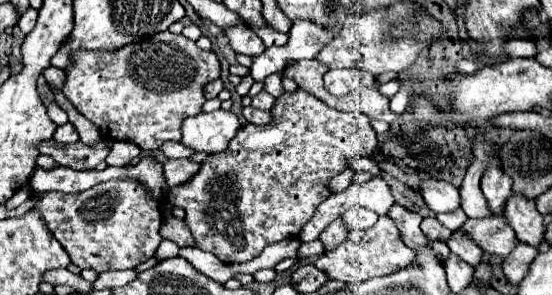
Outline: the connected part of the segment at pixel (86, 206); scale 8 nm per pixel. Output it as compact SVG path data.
M127 178L119 182L103 182L99 186L93 186L89 194L47 192L41 196L35 208L43 214L51 234L59 240L59 244L69 254L71 262L79 268L93 268L97 272L129 270L153 258L161 244L159 226L163 222L163 202L151 202L151 198L147 198L147 190L143 192L143 186L139 186L139 182L127 182Z

